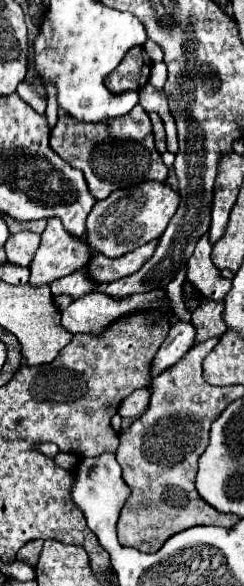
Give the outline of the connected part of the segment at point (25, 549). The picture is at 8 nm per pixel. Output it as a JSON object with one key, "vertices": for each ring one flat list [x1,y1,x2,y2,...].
{"vertices":[[29,541,27,545,23,545,23,547,19,549,17,559,19,559,19,561,29,563,31,567,35,567,35,565,37,565,37,559,39,559,39,553,41,553,41,549,43,549,43,541]]}

